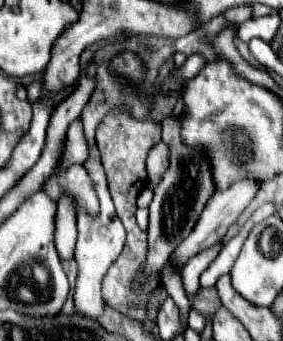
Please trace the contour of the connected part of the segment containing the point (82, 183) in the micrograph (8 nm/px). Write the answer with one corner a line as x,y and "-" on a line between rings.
63,144
63,148
61,148
61,158
59,158
59,162
57,162
51,178
47,178
47,182
41,186
41,190
43,190
47,196
55,198
55,202
59,202
59,196
65,196
65,194
67,194
67,196
73,200
75,212
87,210
87,214
99,214
99,198
95,198
95,188
91,186
91,176
87,174
87,168
85,168
83,164
71,164
71,166
67,166
65,170
61,170
61,160
63,160
63,156
65,156
65,144

